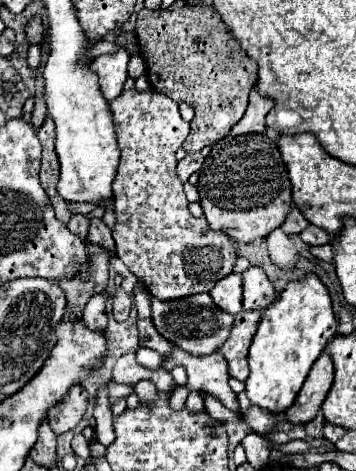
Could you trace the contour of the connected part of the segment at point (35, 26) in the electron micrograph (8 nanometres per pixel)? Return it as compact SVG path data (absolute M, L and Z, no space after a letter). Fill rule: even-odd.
M32 18L28 24L26 24L26 38L30 44L40 44L42 38L44 38L44 24L40 18Z

